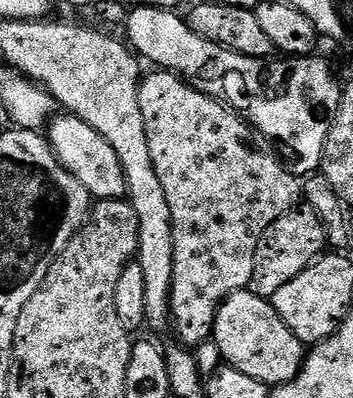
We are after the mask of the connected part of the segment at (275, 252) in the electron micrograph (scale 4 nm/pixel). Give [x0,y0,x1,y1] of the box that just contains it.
[252,204,328,298]

